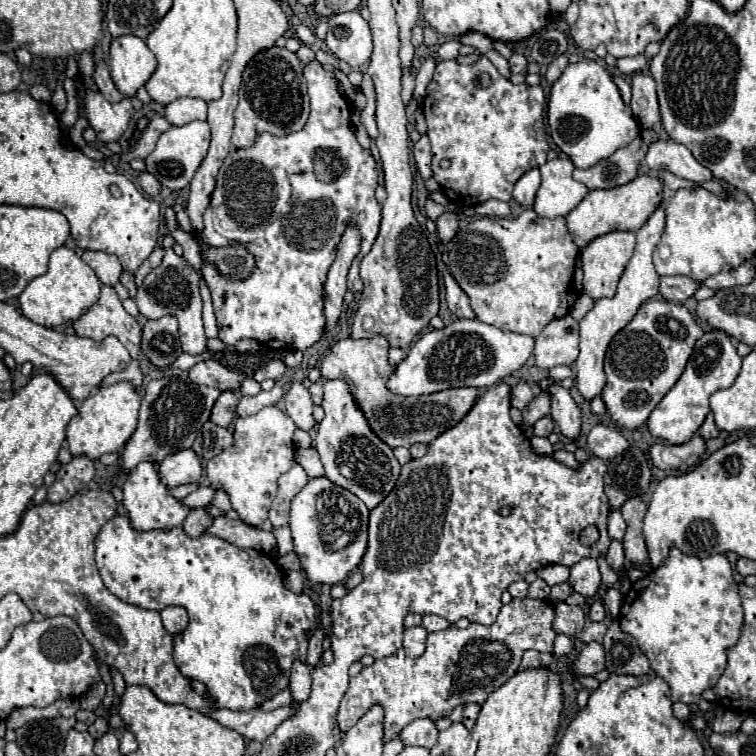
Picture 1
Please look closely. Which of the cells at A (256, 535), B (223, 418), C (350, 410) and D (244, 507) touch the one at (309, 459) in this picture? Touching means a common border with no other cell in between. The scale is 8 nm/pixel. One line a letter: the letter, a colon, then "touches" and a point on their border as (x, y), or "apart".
A: apart
B: apart
C: touches (320, 458)
D: touches (293, 456)

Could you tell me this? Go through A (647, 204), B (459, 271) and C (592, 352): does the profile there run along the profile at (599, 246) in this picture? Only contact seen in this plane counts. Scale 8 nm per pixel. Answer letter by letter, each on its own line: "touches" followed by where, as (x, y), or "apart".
A: touches (607, 232)
B: touches (582, 270)
C: touches (623, 271)

